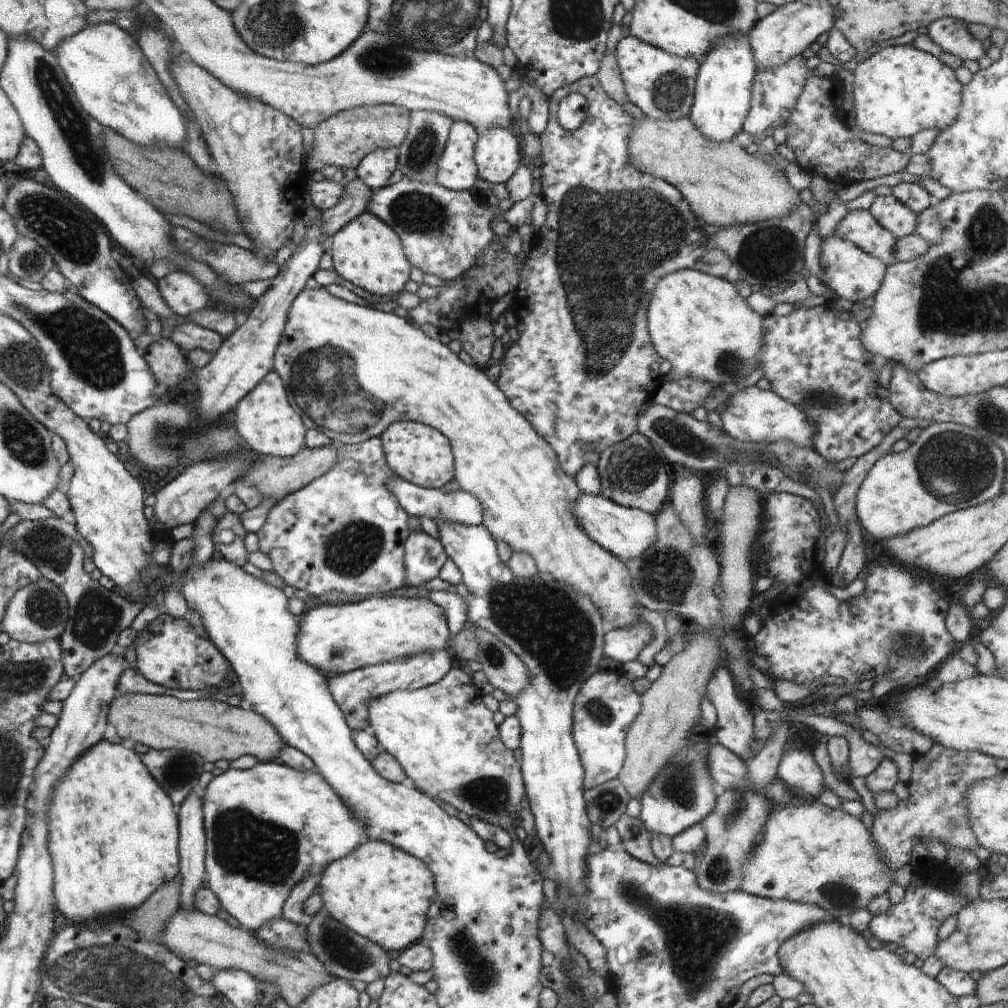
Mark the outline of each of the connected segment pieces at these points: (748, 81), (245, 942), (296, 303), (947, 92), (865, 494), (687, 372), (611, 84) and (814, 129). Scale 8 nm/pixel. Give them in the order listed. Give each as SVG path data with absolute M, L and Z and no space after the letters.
M728 35L716 42L699 64L693 105L688 117L708 140L725 143L734 140L734 136L743 130L751 105L751 88L756 74L755 60L748 36Z
M181 909L166 923L162 944L182 960L197 960L209 964L213 970L237 968L249 972L258 981L270 981L279 988L281 998L289 1007L299 1007L303 1000L320 985L327 985L333 978L327 968L310 952L280 955L258 943L244 927L234 928L217 916Z
M304 287L302 292L299 292L298 296L292 301L286 326L282 331L278 348L275 350L273 370L280 375L290 406L300 414L305 427L330 435L330 438L338 444L352 445L361 443L366 439L379 437L390 424L396 421L414 421L427 424L430 428L439 430L450 441L450 446L453 449L455 479L460 484L460 490L474 495L481 502L484 510L482 525L486 527L486 530L488 530L496 543L507 544L512 553L525 552L529 554L534 559L538 572L551 574L556 580L562 581L575 591L589 596L590 600L601 612L602 618L611 627L616 629L634 627L641 620L644 620L638 613L642 606L639 604L638 596L633 588L634 580L630 576L628 567L617 556L605 551L598 543L595 543L587 535L587 532L583 531L575 517L575 512L573 511L575 503L583 493L575 478L566 474L560 468L554 449L530 426L524 415L512 408L506 395L497 387L495 382L490 380L485 371L479 369L476 365L464 363L457 354L452 352L448 345L428 337L422 331L422 328L416 328L414 325L409 324L406 318L392 312L377 311L371 307L349 303L323 289Z
M892 45L873 54L867 60L850 65L854 74L854 115L861 130L882 134L892 140L908 137L912 139L926 128L948 128L959 115L962 104L962 87L951 67L932 54L919 51L912 45Z
M934 421L928 427L922 429L915 442L906 448L906 450L898 453L889 453L883 458L880 458L880 460L878 460L868 471L867 476L864 478L864 481L862 482L856 495L856 514L858 523L864 526L864 530L870 532L870 534L878 540L883 541L884 539L889 539L890 537L897 537L898 535L902 535L905 532L914 530L915 528L929 525L948 513L967 509L997 497L1003 492L1002 485L1005 477L1005 468L1006 455L997 444L994 444L993 440L983 437L978 431L968 428L967 426L959 425L958 423L939 423Z
M682 269L663 276L647 308L647 328L653 347L672 368L664 379L684 377L733 387L758 368L763 339L763 318L750 309L734 284L694 270Z
M615 49L605 51L595 75L612 100L615 100L620 106L629 102L626 98L620 67L615 57Z
M835 74L826 78L810 76L786 121L786 146L796 154L796 163L810 176L814 172L826 175L829 182L844 176L848 182L870 180L894 172L904 172L911 159L911 151L879 148L859 139L847 126L846 112L842 108L843 83Z

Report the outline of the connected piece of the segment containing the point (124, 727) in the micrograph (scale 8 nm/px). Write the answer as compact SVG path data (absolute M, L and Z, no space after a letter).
M118 694L109 708L108 722L124 740L146 744L150 749L196 753L207 762L232 762L244 754L251 754L258 762L278 762L280 751L288 746L262 715L224 703L221 697L183 701L167 695Z

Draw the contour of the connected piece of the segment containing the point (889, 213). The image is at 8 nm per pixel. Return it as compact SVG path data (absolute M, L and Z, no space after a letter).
M894 195L876 197L869 211L887 231L898 239L911 235L917 227L917 214Z

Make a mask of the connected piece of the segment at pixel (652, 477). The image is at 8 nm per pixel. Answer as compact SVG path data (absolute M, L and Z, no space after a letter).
M636 431L624 440L603 450L598 458L596 470L599 472L601 494L623 507L640 509L657 515L668 502L672 470L661 453L643 435Z

